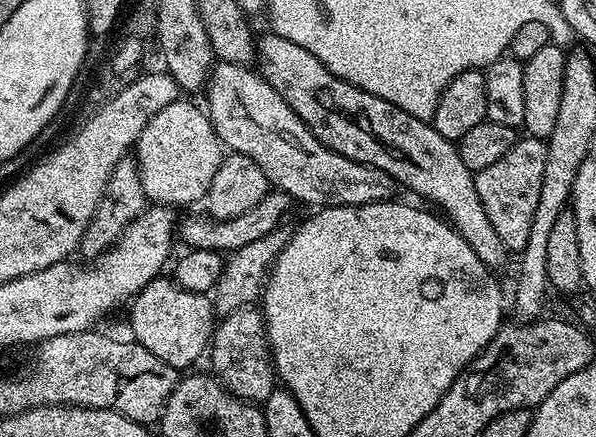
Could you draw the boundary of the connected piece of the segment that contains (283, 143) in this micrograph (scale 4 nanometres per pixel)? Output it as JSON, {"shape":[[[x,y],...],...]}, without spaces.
{"shape":[[[215,62],[204,88],[205,95],[210,124],[214,126],[223,148],[235,155],[252,157],[252,161],[256,161],[256,165],[264,169],[264,177],[271,188],[284,192],[291,200],[298,202],[299,199],[300,202],[307,203],[310,209],[321,209],[363,207],[369,203],[385,203],[395,198],[396,184],[391,175],[384,173],[384,169],[376,169],[367,163],[357,163],[340,153],[328,150],[308,129],[308,125],[304,125],[304,121],[300,121],[300,117],[296,117],[296,113],[288,109],[288,101],[284,101],[284,97],[280,97],[280,93],[276,93],[276,89],[268,85],[268,81],[264,81],[257,70],[246,65]]]}

